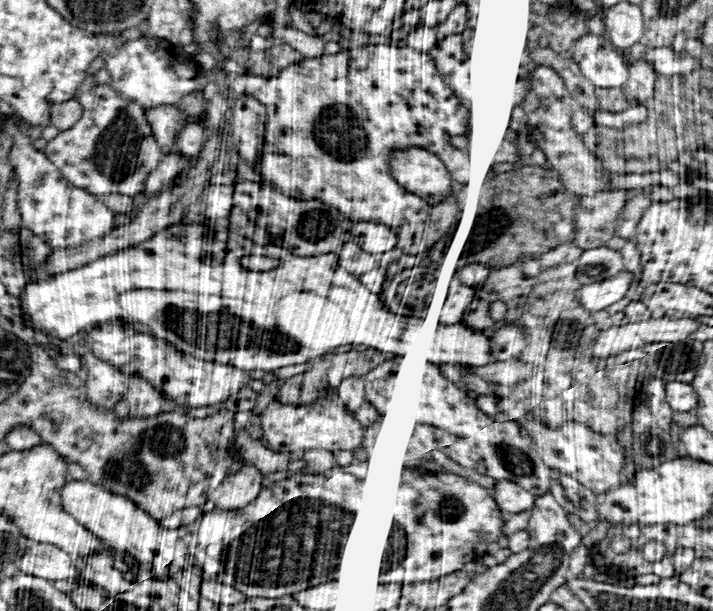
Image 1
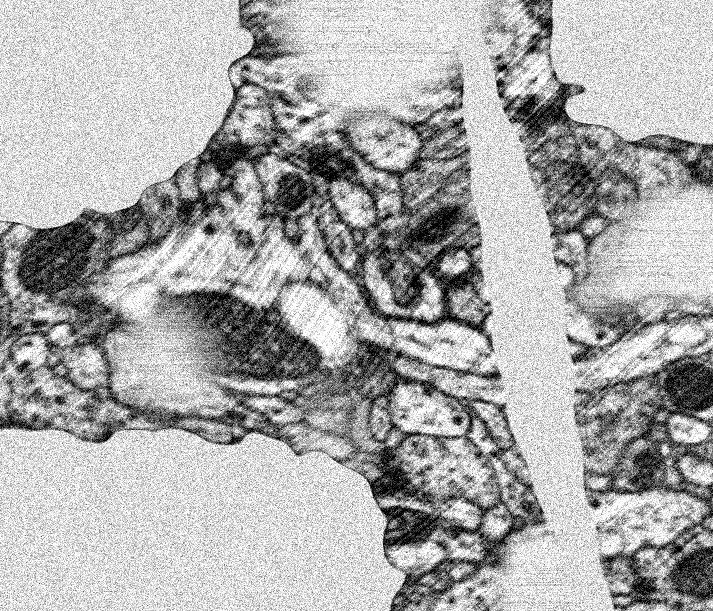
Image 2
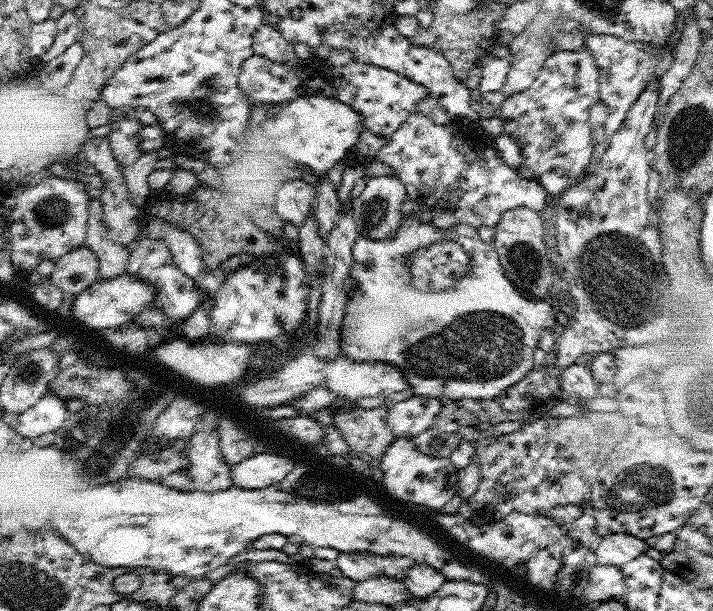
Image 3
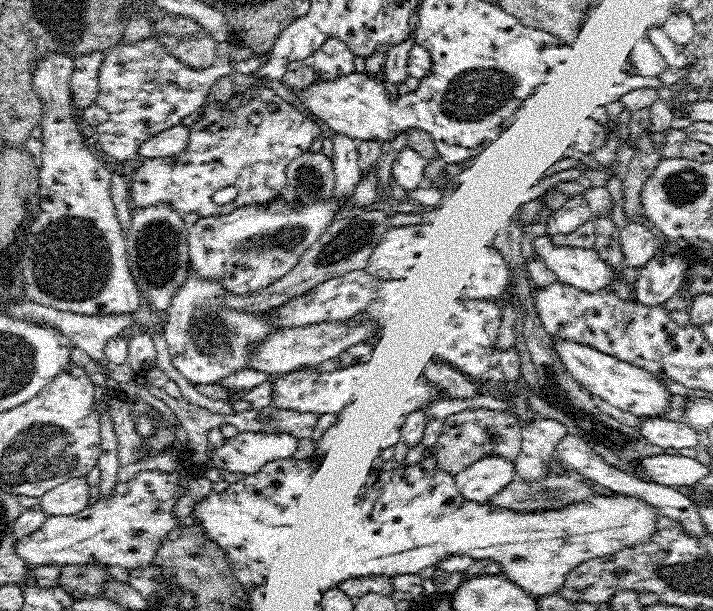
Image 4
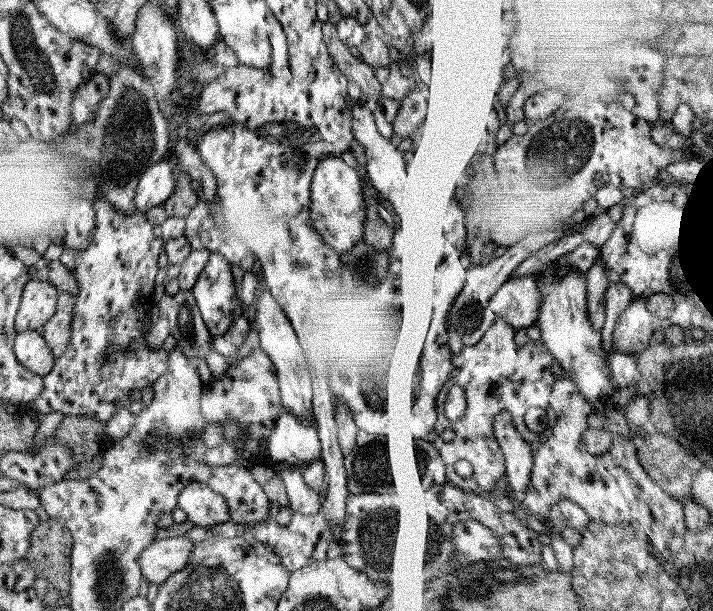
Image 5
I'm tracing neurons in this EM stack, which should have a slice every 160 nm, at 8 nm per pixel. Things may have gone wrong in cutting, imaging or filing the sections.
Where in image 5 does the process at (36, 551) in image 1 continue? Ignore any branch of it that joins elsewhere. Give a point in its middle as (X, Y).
(165, 556)

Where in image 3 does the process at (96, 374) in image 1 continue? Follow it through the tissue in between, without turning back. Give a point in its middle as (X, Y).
(577, 385)

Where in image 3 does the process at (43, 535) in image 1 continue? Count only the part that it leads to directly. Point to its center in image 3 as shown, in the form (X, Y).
(648, 484)

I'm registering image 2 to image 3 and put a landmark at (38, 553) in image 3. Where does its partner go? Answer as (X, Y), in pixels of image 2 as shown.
(683, 542)

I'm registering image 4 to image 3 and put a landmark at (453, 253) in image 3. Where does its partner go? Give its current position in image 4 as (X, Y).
(227, 227)

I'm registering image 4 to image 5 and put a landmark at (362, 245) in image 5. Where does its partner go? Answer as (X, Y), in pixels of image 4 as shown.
(372, 241)

